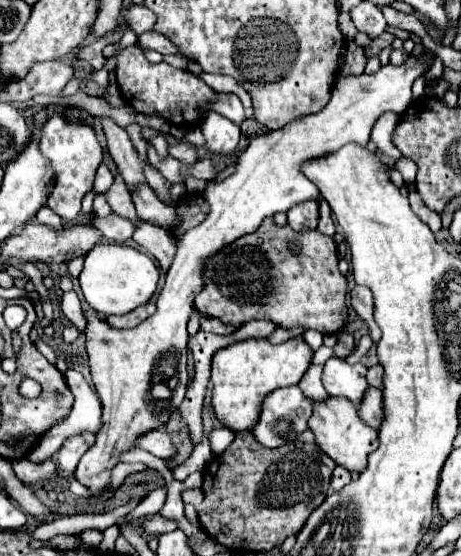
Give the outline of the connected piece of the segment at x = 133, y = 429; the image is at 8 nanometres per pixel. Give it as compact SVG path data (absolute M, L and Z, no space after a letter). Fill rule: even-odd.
M408 57L404 65L386 65L374 75L338 75L326 107L318 113L296 117L282 129L252 139L248 149L238 157L234 173L224 181L206 187L202 197L210 205L210 211L204 223L188 229L180 239L176 239L176 255L158 295L158 309L152 317L134 329L112 329L104 323L104 315L86 315L86 351L90 357L92 381L102 401L104 419L104 427L96 437L94 447L82 455L78 469L74 471L76 479L92 493L88 501L108 487L110 471L118 463L118 455L134 447L130 441L144 431L164 425L172 411L182 403L188 387L186 323L194 313L194 297L204 289L204 267L210 257L242 235L254 233L266 217L286 213L296 203L318 199L320 195L316 195L316 185L302 173L302 165L336 153L348 143L366 147L372 125L382 113L404 113L410 105L412 83L424 73L424 69L426 65L420 59ZM160 387L166 387L166 393L150 393Z

